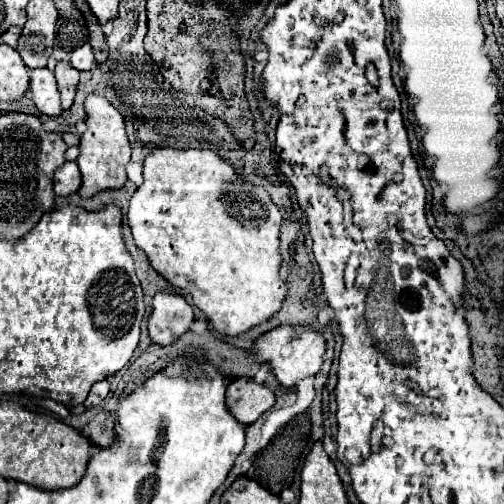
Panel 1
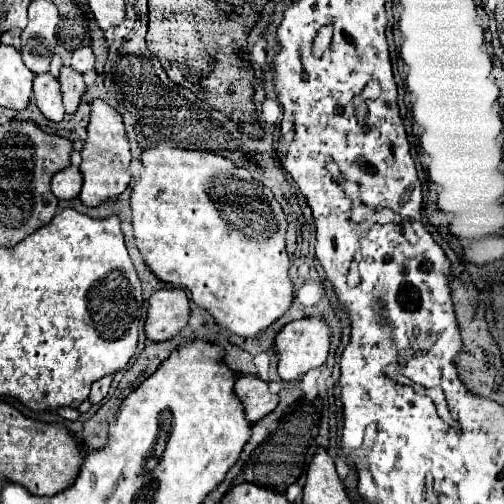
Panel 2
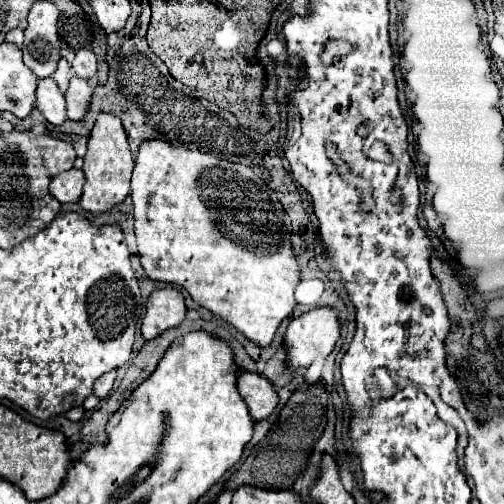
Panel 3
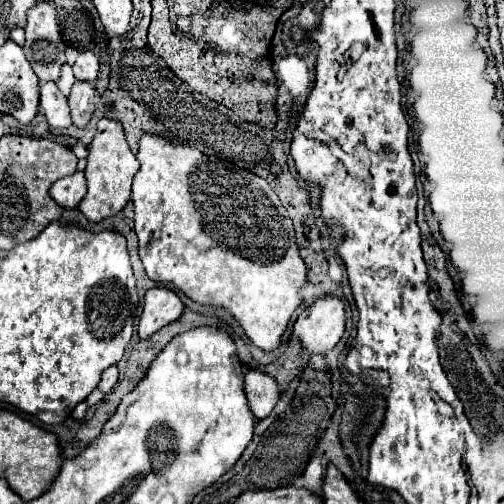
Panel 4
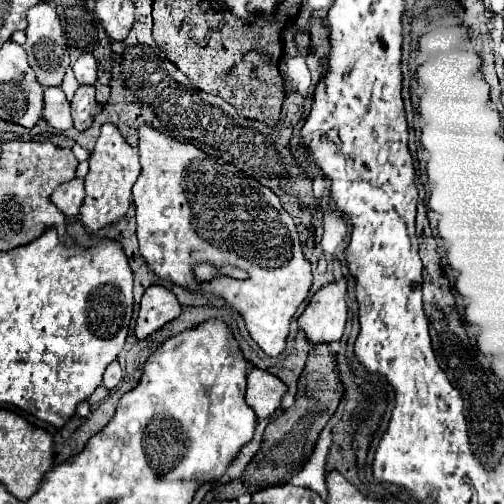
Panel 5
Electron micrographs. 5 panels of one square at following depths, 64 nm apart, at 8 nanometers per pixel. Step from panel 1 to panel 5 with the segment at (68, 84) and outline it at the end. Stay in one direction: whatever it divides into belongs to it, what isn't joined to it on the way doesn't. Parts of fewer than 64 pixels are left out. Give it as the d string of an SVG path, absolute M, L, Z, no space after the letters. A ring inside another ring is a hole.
M80 86L72 100L72 118L76 130L86 130L92 126L92 120L96 116L96 96L94 86Z

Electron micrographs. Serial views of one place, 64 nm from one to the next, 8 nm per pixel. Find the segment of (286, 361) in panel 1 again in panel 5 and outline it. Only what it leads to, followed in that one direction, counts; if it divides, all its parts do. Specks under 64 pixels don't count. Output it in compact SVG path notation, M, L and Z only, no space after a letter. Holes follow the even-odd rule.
M338 278L338 280L334 280L334 282L324 284L324 286L312 296L312 300L310 300L308 306L306 306L306 310L304 310L302 316L298 318L300 330L306 332L306 338L308 338L312 344L322 344L322 342L328 344L328 342L340 340L340 336L342 336L342 332L344 332L346 316L348 316L346 294L348 294L346 278Z

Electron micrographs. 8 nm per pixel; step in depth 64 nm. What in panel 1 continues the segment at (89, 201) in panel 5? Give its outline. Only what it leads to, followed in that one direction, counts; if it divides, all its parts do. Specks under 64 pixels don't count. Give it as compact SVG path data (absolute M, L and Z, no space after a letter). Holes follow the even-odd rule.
M90 94L86 98L86 132L80 138L78 168L82 172L82 186L78 194L82 198L92 198L104 190L120 190L126 184L126 164L130 162L130 144L124 130L122 114L104 98Z

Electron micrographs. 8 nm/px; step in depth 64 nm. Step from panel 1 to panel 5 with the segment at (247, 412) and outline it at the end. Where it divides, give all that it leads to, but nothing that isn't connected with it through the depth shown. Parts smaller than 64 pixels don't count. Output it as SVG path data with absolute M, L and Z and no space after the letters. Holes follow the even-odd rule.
M252 368L252 372L248 374L246 402L258 418L268 418L272 412L280 408L286 390L286 384L278 376L270 374L268 370Z

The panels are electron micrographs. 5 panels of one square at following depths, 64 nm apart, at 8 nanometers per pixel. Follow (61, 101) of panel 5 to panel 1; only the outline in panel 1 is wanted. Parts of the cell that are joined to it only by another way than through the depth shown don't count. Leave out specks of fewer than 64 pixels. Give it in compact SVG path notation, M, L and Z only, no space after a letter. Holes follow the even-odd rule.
M48 68L32 70L30 96L42 114L46 114L46 116L60 116L62 114L56 78Z

